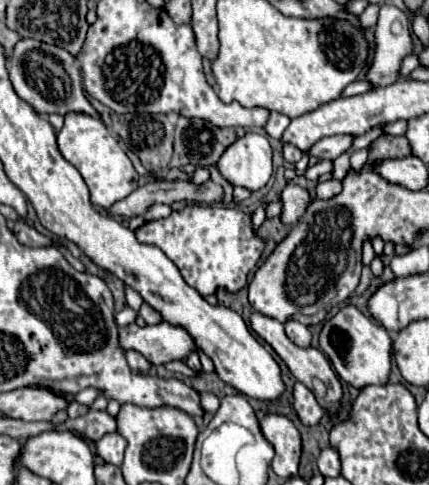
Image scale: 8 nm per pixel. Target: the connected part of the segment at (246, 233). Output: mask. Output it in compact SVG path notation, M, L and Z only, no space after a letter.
M187 205L165 219L147 221L137 229L139 243L159 247L179 269L189 287L201 295L213 295L217 289L237 293L247 285L247 273L263 255L265 241L253 231L251 217L233 207Z

